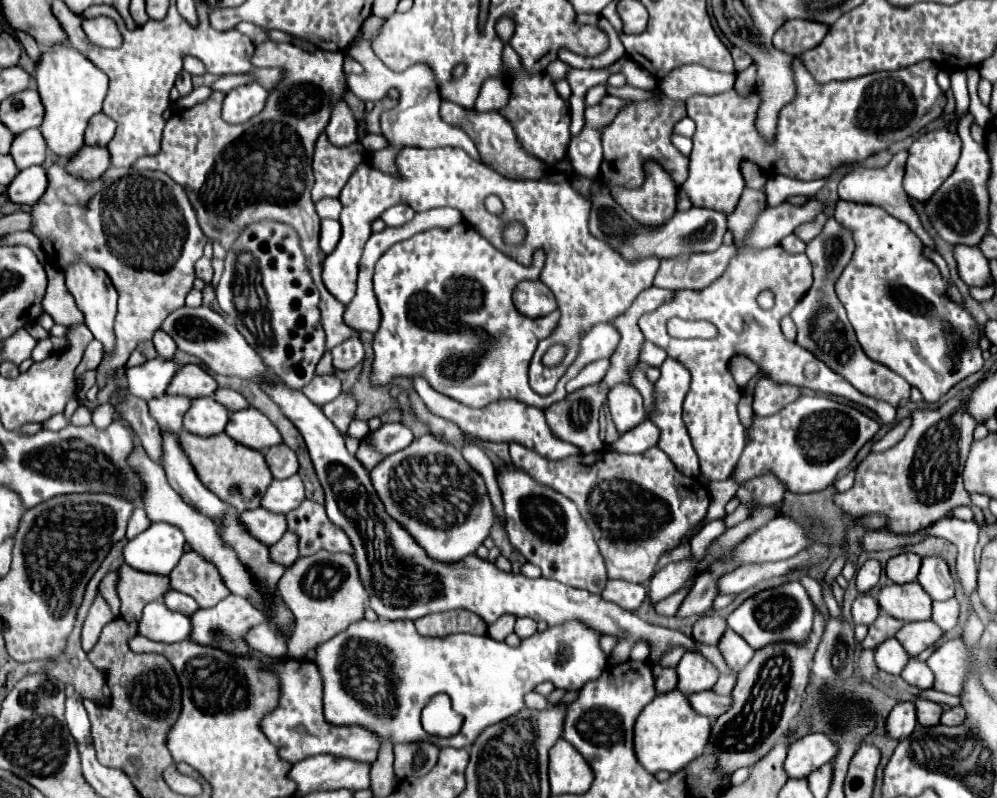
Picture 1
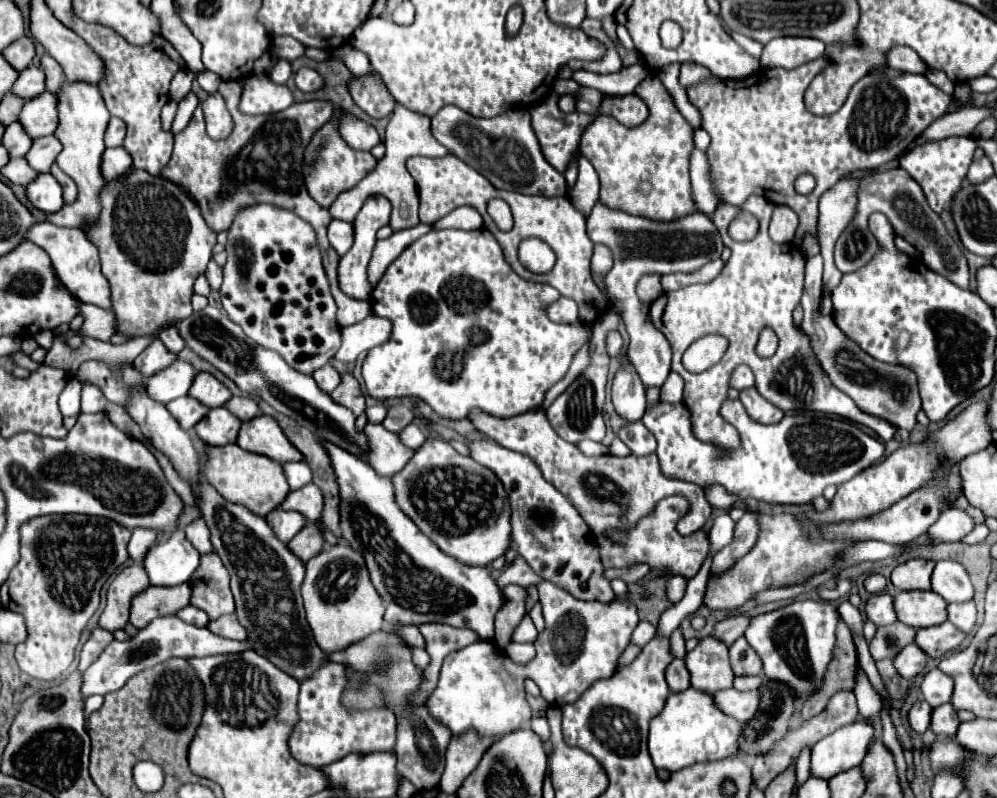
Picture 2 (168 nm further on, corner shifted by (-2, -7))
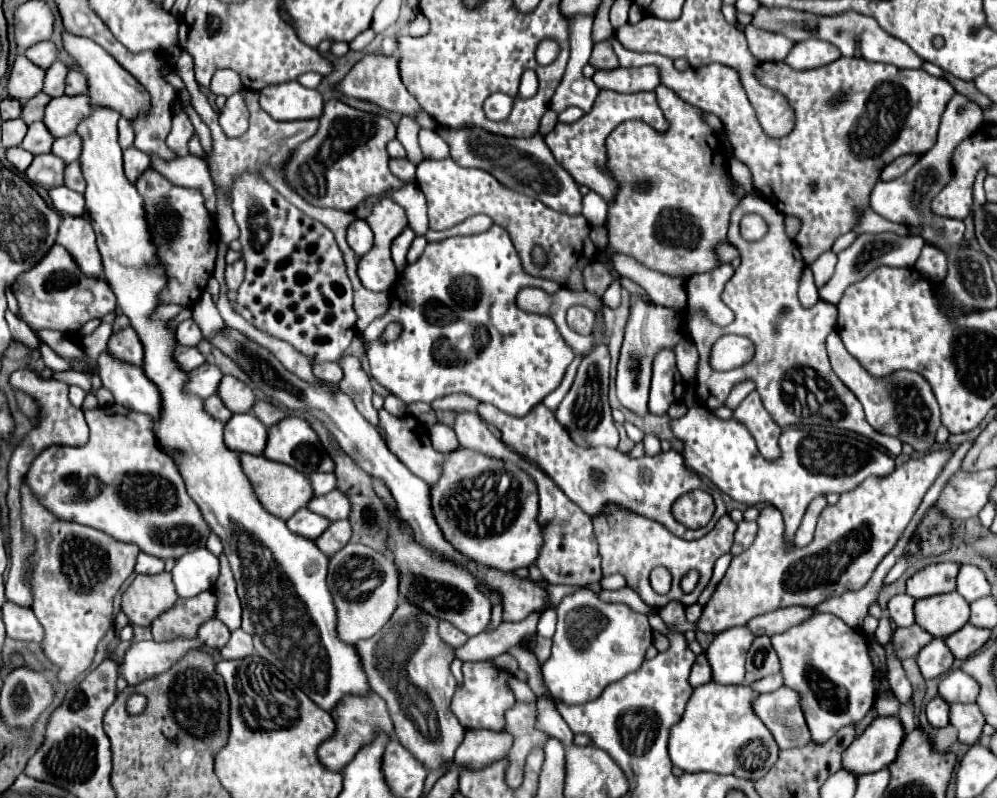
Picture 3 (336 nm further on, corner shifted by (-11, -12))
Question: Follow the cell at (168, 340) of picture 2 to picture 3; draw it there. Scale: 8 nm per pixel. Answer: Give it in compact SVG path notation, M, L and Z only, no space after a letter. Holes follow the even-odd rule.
M189 318L189 320L183 320L179 326L177 326L177 342L179 344L185 344L185 346L197 346L199 340L203 338L199 326Z

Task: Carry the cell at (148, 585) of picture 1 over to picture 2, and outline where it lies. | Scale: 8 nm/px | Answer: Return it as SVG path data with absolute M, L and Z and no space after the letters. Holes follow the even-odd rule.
M188 583L176 587L148 587L132 599L130 623L136 629L146 627L146 623L160 615L174 615L178 609L190 603Z

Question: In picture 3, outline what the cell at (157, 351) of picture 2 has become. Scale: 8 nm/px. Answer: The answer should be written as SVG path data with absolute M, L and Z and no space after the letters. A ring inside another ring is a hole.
M179 346L175 352L175 358L187 372L199 368L205 362L205 356L195 346Z

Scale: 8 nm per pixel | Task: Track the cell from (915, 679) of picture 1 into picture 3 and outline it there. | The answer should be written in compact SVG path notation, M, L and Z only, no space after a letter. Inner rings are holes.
M953 670L941 680L939 696L943 696L943 700L947 700L949 704L975 702L979 696L979 684L975 678L971 678L963 670Z

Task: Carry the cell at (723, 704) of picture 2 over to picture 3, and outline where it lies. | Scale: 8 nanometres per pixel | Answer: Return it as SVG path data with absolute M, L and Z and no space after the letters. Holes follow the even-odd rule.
M783 686L769 694L759 694L755 698L755 714L771 730L781 750L801 748L811 742L803 710L799 706L799 694Z

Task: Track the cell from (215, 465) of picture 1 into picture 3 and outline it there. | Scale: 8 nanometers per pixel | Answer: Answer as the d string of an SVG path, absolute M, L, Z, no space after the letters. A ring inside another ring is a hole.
M241 454L241 464L243 464L243 472L247 474L247 478L251 480L255 494L261 498L259 502L277 518L289 520L297 510L305 508L309 504L309 500L313 498L313 486L309 482L309 478L295 470L293 466L281 464L281 462L273 462L267 460L265 456L253 456L253 454Z

